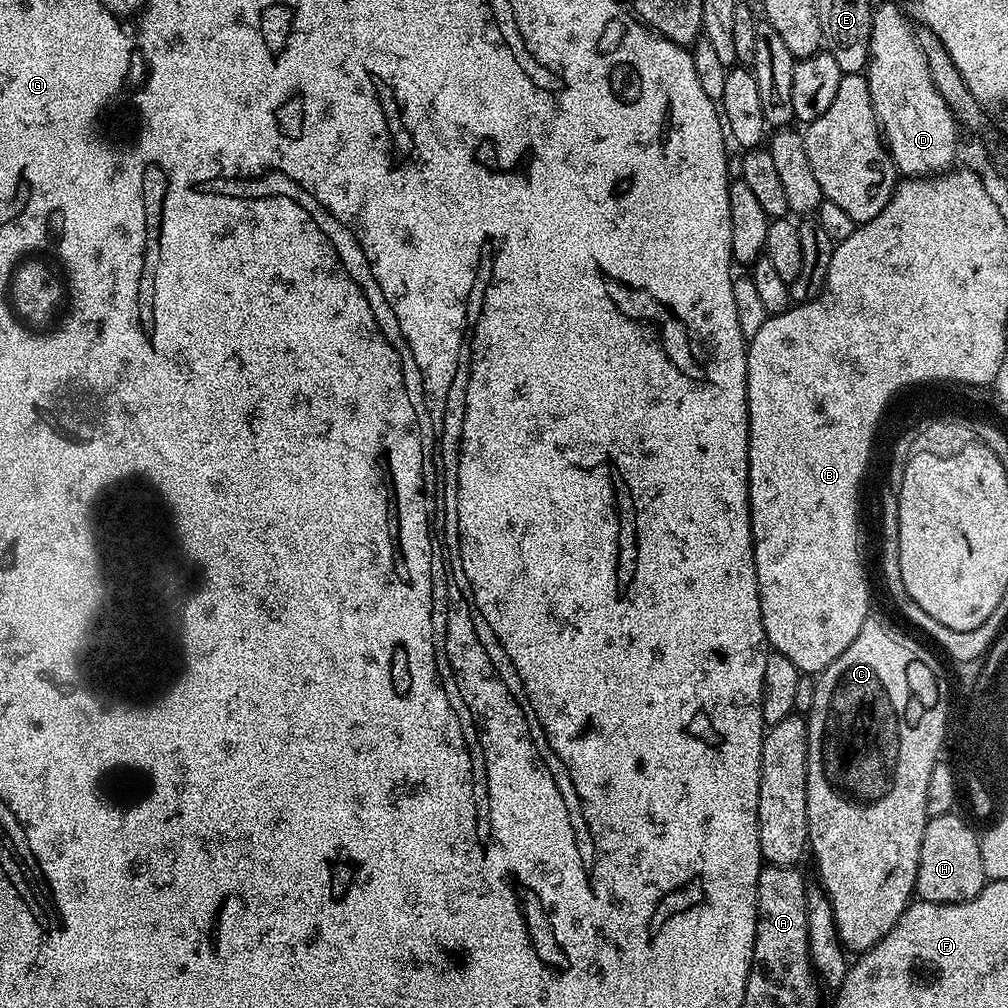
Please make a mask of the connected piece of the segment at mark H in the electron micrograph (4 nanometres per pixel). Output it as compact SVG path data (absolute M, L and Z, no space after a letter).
M957 814L934 816L922 834L915 895L935 904L961 904L977 896L986 883L982 870L980 836Z

